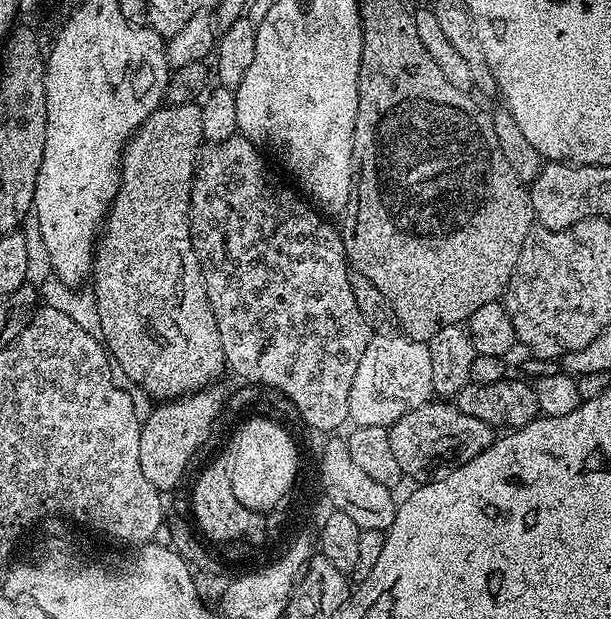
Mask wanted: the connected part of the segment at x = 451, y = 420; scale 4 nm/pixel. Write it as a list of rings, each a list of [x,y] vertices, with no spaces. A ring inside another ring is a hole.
[[[430,402],[403,414],[403,418],[389,428],[389,437],[402,473],[423,485],[451,474],[451,470],[483,454],[483,450],[493,445],[495,429],[487,422],[479,422],[479,418],[471,418],[471,414],[463,414],[456,403]]]

